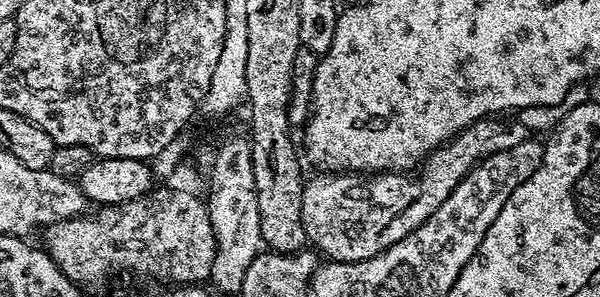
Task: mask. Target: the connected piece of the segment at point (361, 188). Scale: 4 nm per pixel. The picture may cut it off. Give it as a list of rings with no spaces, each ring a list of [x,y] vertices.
[[[487,117],[482,120],[476,120],[474,124],[471,124],[470,127],[464,128],[458,136],[453,137],[446,144],[440,145],[435,149],[428,157],[425,157],[421,162],[420,168],[417,170],[418,175],[410,179],[409,174],[393,171],[391,173],[377,173],[364,176],[361,173],[338,173],[338,174],[328,174],[328,173],[318,173],[315,174],[316,177],[310,177],[304,185],[302,193],[302,223],[303,230],[306,231],[307,239],[309,244],[315,249],[318,250],[321,254],[325,253],[325,258],[328,258],[331,261],[336,262],[362,262],[368,258],[374,258],[380,253],[384,253],[389,247],[393,246],[394,243],[400,242],[402,238],[405,238],[406,235],[413,233],[417,227],[426,221],[446,201],[446,199],[453,193],[454,187],[462,181],[462,179],[469,173],[469,171],[479,164],[484,159],[488,158],[492,154],[496,154],[498,151],[509,150],[510,147],[516,147],[519,143],[524,143],[531,140],[532,134],[529,131],[529,128],[526,127],[524,123],[519,121],[519,119],[512,119],[512,121],[502,117]]]

